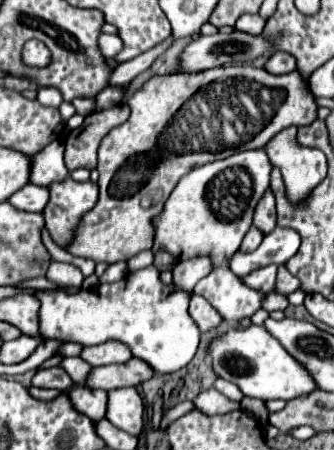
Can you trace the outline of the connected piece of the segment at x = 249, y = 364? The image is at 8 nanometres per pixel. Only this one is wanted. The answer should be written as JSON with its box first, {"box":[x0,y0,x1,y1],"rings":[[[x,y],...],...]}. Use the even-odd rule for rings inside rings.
{"box":[210,325,318,401],"rings":[[[250,325],[248,329],[230,329],[224,337],[218,337],[210,345],[210,355],[212,355],[212,367],[214,371],[236,383],[244,395],[248,397],[258,397],[262,401],[268,399],[296,399],[302,395],[310,395],[312,391],[318,389],[314,383],[314,377],[302,363],[298,363],[290,353],[282,349],[278,339],[274,339],[264,327]]]}

